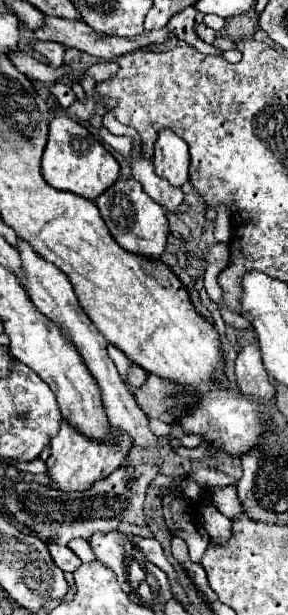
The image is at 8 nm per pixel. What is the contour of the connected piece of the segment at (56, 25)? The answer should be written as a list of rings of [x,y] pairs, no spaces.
[[[48,16],[46,18],[46,26],[42,30],[36,30],[36,38],[38,40],[54,40],[54,42],[60,42],[64,46],[74,46],[74,48],[78,48],[82,52],[88,52],[92,56],[100,56],[100,58],[106,58],[106,60],[122,56],[122,54],[128,54],[128,52],[134,52],[134,50],[140,50],[140,48],[164,44],[172,36],[174,34],[172,34],[172,30],[168,26],[160,28],[160,30],[150,30],[150,32],[144,32],[144,34],[138,34],[138,36],[132,36],[132,38],[106,36],[106,34],[98,34],[98,32],[90,30],[90,26],[86,26],[86,22],[82,22],[82,20],[68,20],[68,18],[58,18],[58,16]]]

